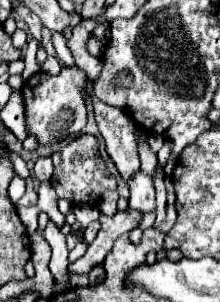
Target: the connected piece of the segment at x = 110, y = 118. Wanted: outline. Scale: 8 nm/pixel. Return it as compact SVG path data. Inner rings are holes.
M91 97L95 107L95 121L105 139L107 153L117 165L117 171L125 181L129 181L135 173L141 171L139 155L137 155L137 141L135 141L135 123L133 119L117 107L97 101Z

